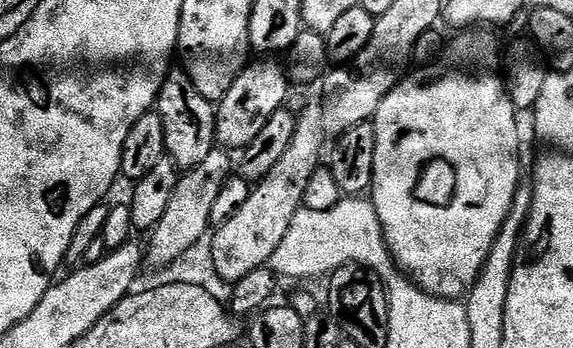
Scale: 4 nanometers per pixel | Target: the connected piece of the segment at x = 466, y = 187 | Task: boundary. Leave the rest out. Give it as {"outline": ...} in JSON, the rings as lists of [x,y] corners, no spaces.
{"outline":[[[468,29],[463,33],[457,34],[460,35],[456,40],[449,42],[447,44],[446,50],[443,52],[442,60],[444,59],[444,67],[436,67],[433,66],[431,69],[420,69],[417,75],[409,74],[407,77],[401,78],[400,82],[397,83],[396,88],[391,91],[382,101],[382,105],[378,105],[378,109],[376,110],[376,114],[374,118],[371,120],[372,128],[374,129],[374,137],[376,138],[376,144],[374,145],[374,177],[372,178],[372,186],[370,188],[370,198],[372,204],[374,205],[374,209],[378,213],[378,221],[382,225],[382,229],[384,230],[384,240],[386,241],[386,245],[388,246],[388,251],[392,254],[392,258],[399,270],[403,272],[403,274],[407,275],[409,279],[412,280],[416,286],[421,287],[423,291],[427,292],[428,295],[437,295],[440,299],[455,299],[459,300],[461,296],[467,293],[471,287],[474,285],[474,281],[478,277],[478,273],[484,267],[484,262],[486,261],[486,257],[490,253],[490,249],[494,245],[494,241],[498,237],[498,233],[502,229],[502,221],[506,221],[506,213],[510,213],[510,205],[514,201],[514,193],[517,189],[522,185],[522,179],[520,179],[520,131],[516,128],[516,118],[518,118],[518,112],[516,110],[516,106],[512,104],[510,101],[510,97],[508,96],[508,88],[506,86],[505,80],[503,78],[500,79],[496,76],[496,70],[501,70],[502,67],[502,51],[499,51],[496,48],[496,39],[491,35],[491,30],[488,29]]]}

